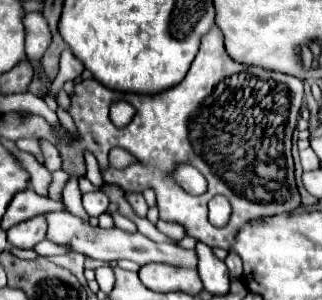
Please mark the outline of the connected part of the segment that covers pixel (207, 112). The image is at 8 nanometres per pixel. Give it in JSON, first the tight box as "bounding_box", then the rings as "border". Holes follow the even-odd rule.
{"bounding_box":[59,26,303,250],"border":[[[213,26],[203,38],[201,38],[201,48],[199,54],[195,56],[187,76],[173,88],[163,90],[159,94],[143,96],[135,92],[117,92],[105,88],[97,80],[83,80],[75,86],[75,96],[71,98],[71,108],[69,114],[77,124],[79,130],[79,140],[71,138],[71,144],[59,146],[59,152],[63,156],[63,170],[69,174],[85,176],[85,162],[83,162],[83,152],[89,150],[95,154],[99,160],[99,166],[103,168],[103,180],[117,184],[127,192],[143,192],[147,188],[153,188],[157,194],[159,202],[159,218],[165,222],[175,222],[185,228],[187,236],[197,238],[199,242],[209,244],[211,248],[225,248],[229,250],[235,234],[239,232],[241,224],[245,224],[251,218],[259,216],[273,216],[277,212],[285,210],[295,210],[301,200],[299,192],[295,186],[295,176],[293,176],[293,158],[291,158],[291,134],[297,124],[297,114],[303,102],[303,82],[295,76],[257,68],[257,66],[247,66],[239,64],[229,54],[225,52],[223,44],[223,34],[217,26]],[[115,100],[125,100],[135,106],[137,114],[131,120],[129,126],[117,128],[113,126],[109,118],[109,106]],[[111,148],[123,148],[135,156],[135,164],[127,168],[113,168],[109,170],[109,150]],[[177,164],[191,164],[195,166],[201,174],[207,176],[209,190],[203,196],[191,196],[179,184],[173,180],[173,172]],[[223,194],[233,212],[223,228],[215,228],[207,220],[207,202]]]}

